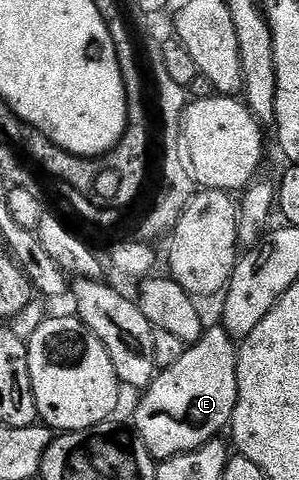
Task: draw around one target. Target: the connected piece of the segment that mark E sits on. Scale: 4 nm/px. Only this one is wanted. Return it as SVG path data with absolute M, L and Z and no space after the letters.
M207 329L196 345L183 351L172 367L162 369L139 396L133 428L159 462L196 451L229 426L238 398L238 350L225 329Z

